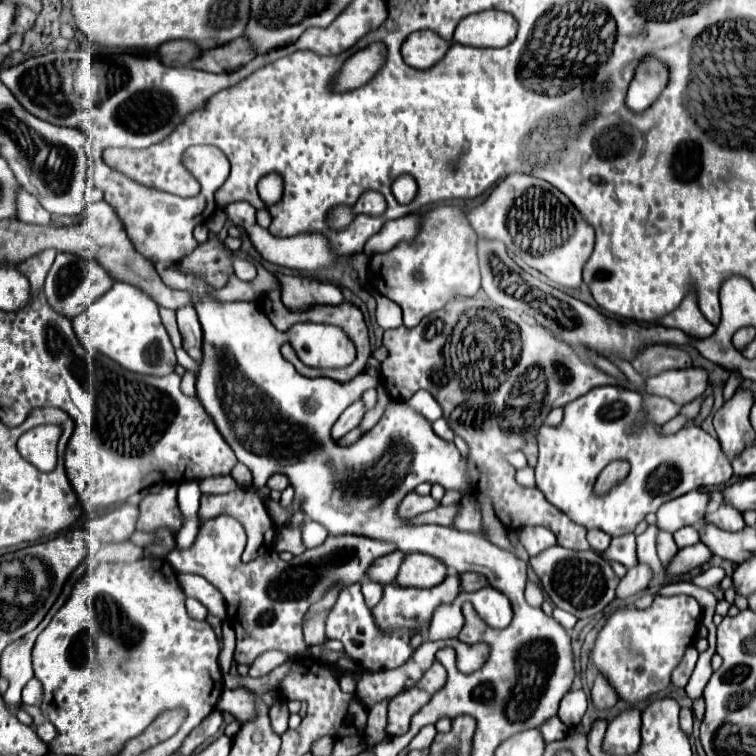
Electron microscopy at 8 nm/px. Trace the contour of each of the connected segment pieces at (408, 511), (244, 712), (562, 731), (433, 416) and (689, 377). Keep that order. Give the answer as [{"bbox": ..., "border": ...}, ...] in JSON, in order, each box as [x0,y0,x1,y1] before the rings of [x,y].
[{"bbox":[399,492,439,518],"border":[[[411,492],[405,496],[405,500],[401,502],[399,506],[399,516],[403,518],[415,518],[423,512],[429,512],[429,510],[435,510],[439,506],[437,500],[433,500],[431,496],[419,496],[417,492]]]},{"bbox":[217,688,257,724],"border":[[[247,688],[225,690],[219,698],[217,710],[231,712],[239,724],[247,724],[255,718],[257,712],[257,694]]]},{"bbox":[539,716,567,742],"border":[[[553,716],[553,718],[549,718],[547,722],[543,722],[541,726],[539,726],[539,732],[543,734],[543,740],[545,742],[555,742],[555,740],[561,740],[565,734],[567,734],[567,726],[557,718],[557,716]]]},{"bbox":[409,390,441,422],"border":[[[427,390],[415,392],[409,400],[411,400],[411,406],[413,406],[419,414],[423,414],[429,422],[441,418],[441,406],[435,402],[435,398],[433,398]]]},{"bbox":[643,368,707,404],"border":[[[703,368],[667,370],[657,376],[645,378],[643,390],[647,394],[665,396],[677,404],[687,404],[699,398],[707,388],[707,372]]]}]

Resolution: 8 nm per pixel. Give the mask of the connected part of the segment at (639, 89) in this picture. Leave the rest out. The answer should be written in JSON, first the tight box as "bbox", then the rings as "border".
{"bbox":[627,58,667,114],"border":[[[645,58],[637,66],[635,78],[627,92],[627,108],[635,114],[645,112],[667,84],[667,66],[657,58]]]}

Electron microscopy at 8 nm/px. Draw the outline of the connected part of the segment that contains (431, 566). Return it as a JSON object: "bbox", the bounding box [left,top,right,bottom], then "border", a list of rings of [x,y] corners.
{"bbox":[397,554,447,586],"border":[[[409,554],[399,570],[397,584],[399,586],[437,586],[445,580],[447,576],[447,566],[437,560],[435,556],[427,554]]]}

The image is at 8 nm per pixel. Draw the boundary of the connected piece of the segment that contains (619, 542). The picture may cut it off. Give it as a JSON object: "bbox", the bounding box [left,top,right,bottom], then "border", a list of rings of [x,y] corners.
{"bbox":[603,534,637,568],"border":[[[623,534],[619,538],[611,540],[611,546],[603,552],[603,558],[607,560],[617,560],[625,568],[633,568],[637,564],[637,554],[635,554],[635,534]]]}

